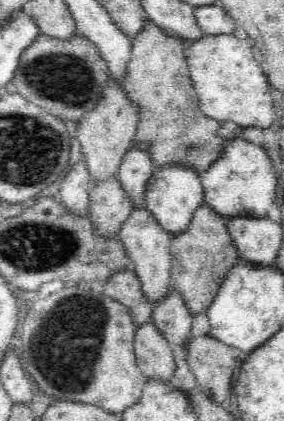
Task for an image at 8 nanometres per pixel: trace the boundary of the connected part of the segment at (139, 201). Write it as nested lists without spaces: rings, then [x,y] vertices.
[[[131,146],[118,170],[117,179],[135,210],[146,209],[146,186],[153,174],[150,155]]]

